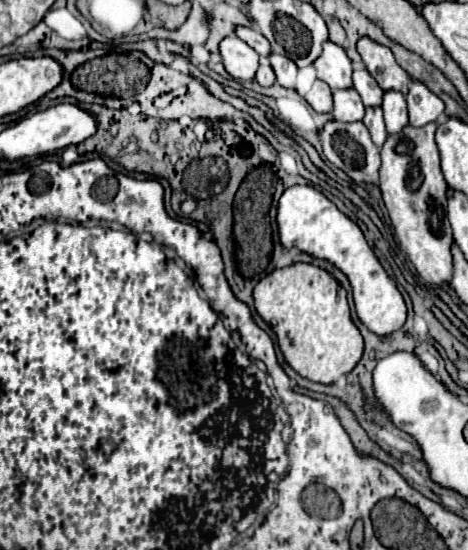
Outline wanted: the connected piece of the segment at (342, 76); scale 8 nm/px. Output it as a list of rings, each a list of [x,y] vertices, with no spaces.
[[[325,42],[323,54],[321,58],[317,58],[313,68],[317,70],[317,78],[327,82],[331,90],[353,88],[353,80],[351,80],[353,64],[341,46],[333,42]]]

